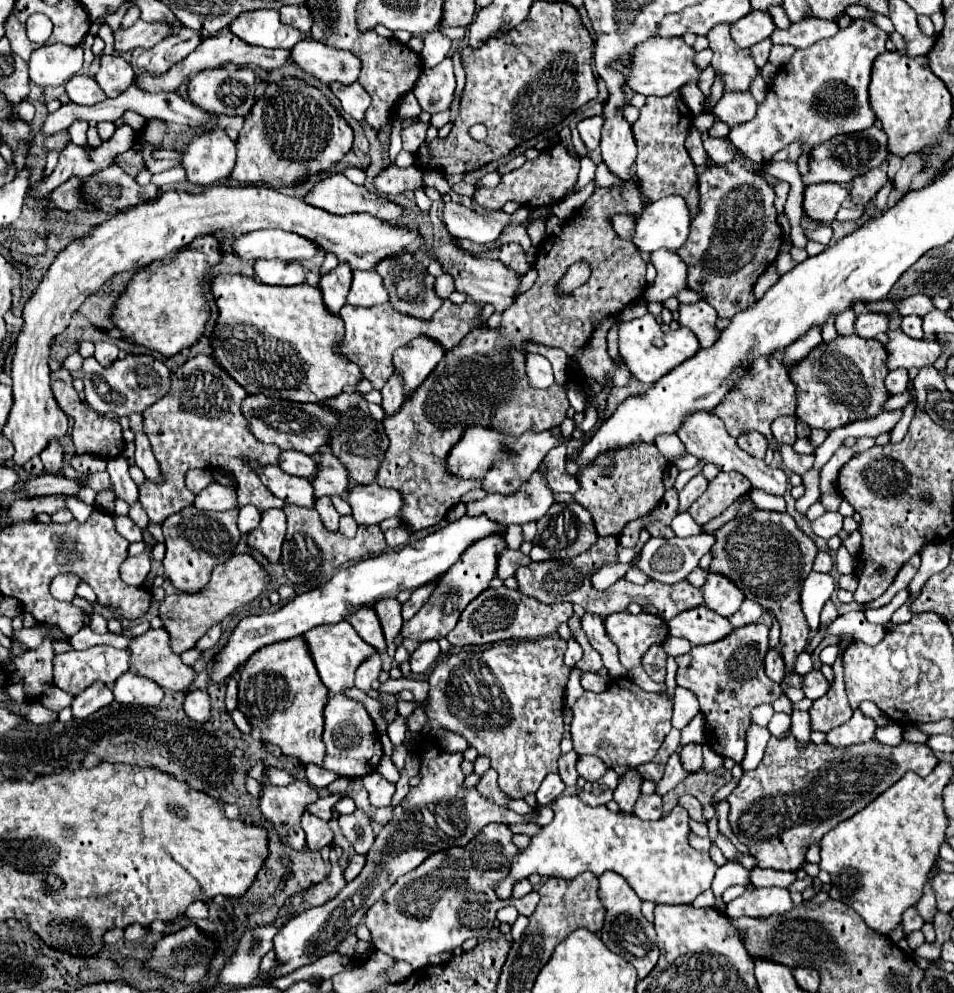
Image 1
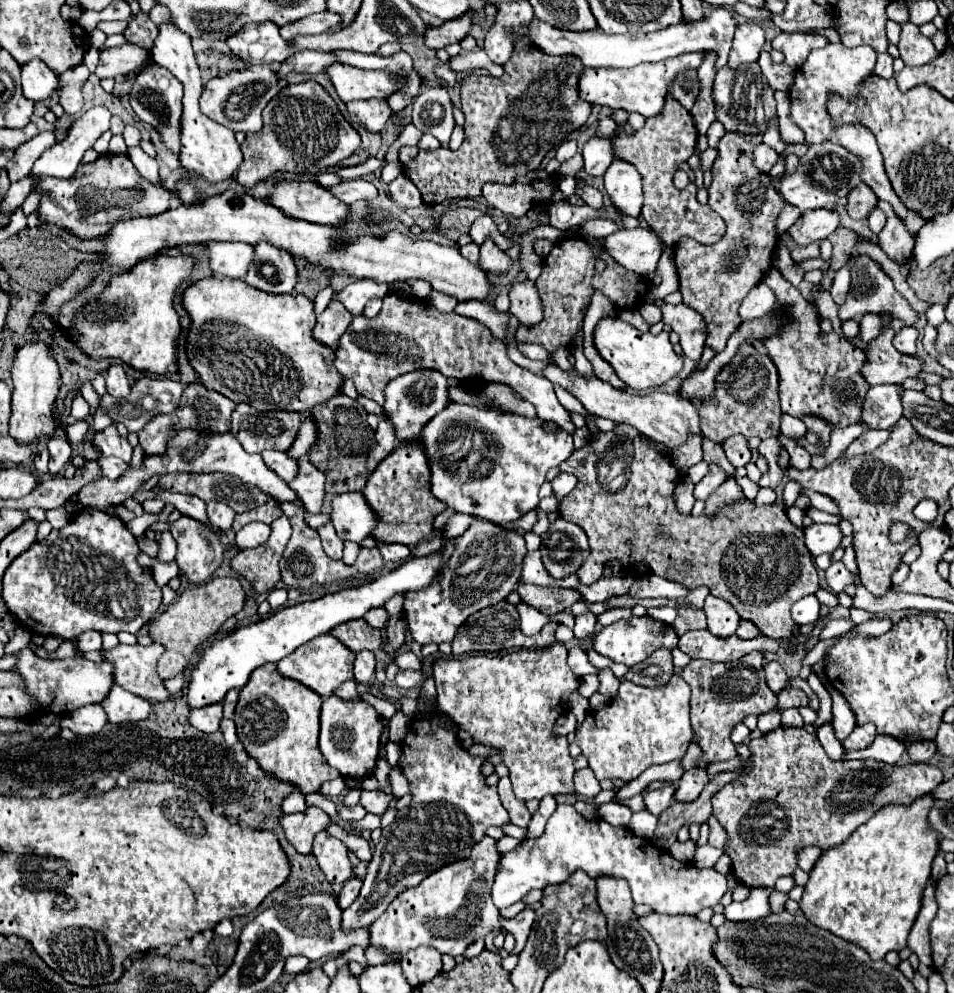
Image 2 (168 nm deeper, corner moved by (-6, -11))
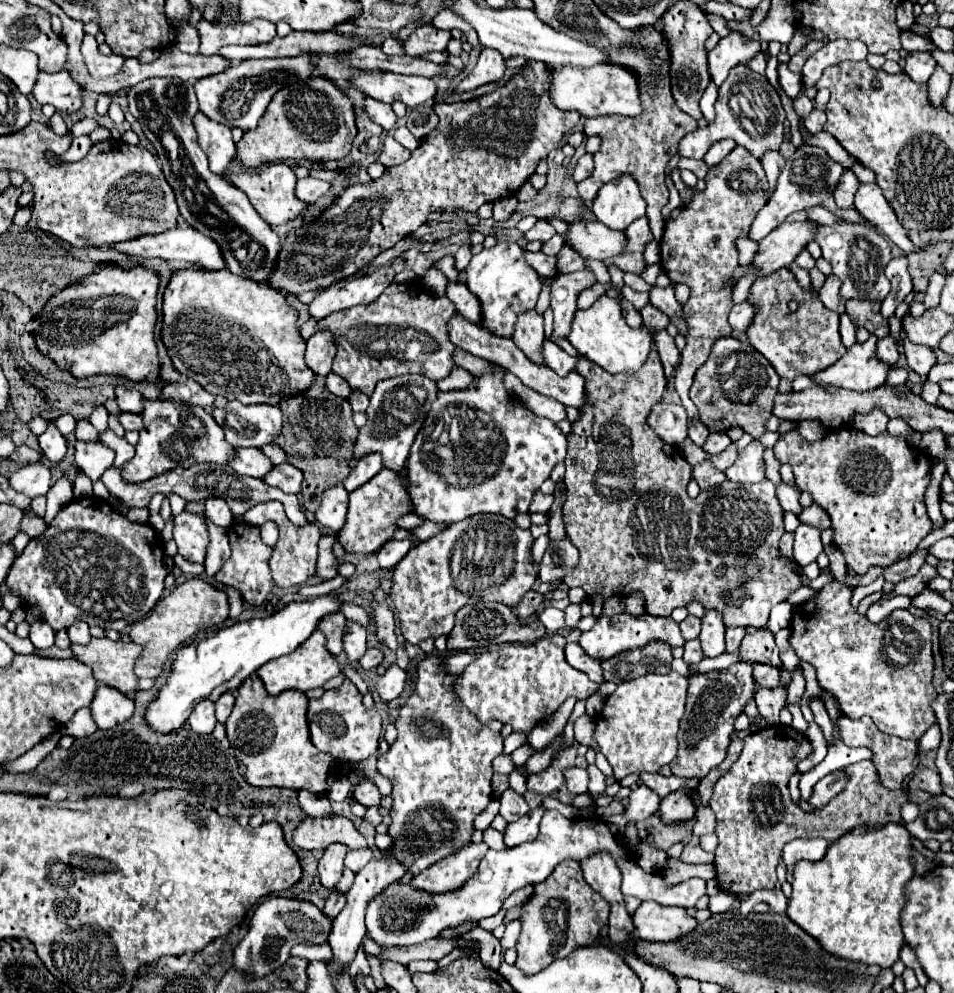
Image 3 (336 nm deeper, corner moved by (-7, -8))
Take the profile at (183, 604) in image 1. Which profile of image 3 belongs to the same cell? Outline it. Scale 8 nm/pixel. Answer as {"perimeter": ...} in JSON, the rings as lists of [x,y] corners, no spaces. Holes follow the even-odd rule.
{"perimeter":[[[194,577],[174,587],[174,591],[168,597],[160,599],[152,607],[146,619],[134,623],[130,629],[132,643],[138,643],[144,647],[134,665],[136,677],[150,677],[150,679],[160,677],[168,657],[174,655],[174,651],[178,651],[198,631],[216,629],[216,625],[222,625],[226,617],[228,617],[228,597],[226,593],[212,587],[208,581]]]}

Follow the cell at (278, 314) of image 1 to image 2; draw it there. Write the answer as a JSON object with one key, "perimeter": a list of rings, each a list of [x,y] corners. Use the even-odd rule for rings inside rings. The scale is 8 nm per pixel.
{"perimeter":[[[213,276],[189,286],[183,294],[183,306],[193,320],[187,336],[187,354],[191,366],[199,372],[201,382],[207,388],[235,400],[237,404],[251,404],[253,408],[259,408],[259,412],[311,412],[317,404],[325,404],[341,392],[343,376],[333,366],[335,350],[315,340],[315,310],[313,302],[307,296],[297,292],[269,294],[255,290],[241,280]]]}

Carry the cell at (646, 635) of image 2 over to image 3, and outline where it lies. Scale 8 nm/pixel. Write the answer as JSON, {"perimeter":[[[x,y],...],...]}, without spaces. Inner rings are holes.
{"perimeter":[[[620,613],[620,615],[612,615],[612,617],[606,617],[606,615],[600,615],[596,625],[582,633],[580,635],[580,641],[578,645],[590,655],[590,657],[600,657],[600,659],[608,659],[616,653],[622,653],[624,649],[632,649],[632,647],[640,647],[640,645],[646,645],[648,641],[654,641],[654,639],[660,639],[664,643],[668,643],[670,647],[682,647],[684,645],[684,639],[680,635],[680,627],[678,623],[672,619],[672,617],[652,617],[648,613],[640,615],[640,617],[634,617],[634,615],[626,615],[626,613]]]}

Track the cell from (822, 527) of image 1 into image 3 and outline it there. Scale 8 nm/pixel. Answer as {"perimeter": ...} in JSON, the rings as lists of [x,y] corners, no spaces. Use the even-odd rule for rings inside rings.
{"perimeter":[[[800,525],[794,533],[794,559],[800,567],[806,567],[808,563],[816,561],[816,557],[822,553],[822,541],[820,541],[820,529],[812,529],[810,525]]]}

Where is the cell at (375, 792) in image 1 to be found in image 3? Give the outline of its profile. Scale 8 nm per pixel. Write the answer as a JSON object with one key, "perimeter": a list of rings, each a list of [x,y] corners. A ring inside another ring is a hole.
{"perimeter":[[[362,779],[362,781],[354,787],[352,797],[354,797],[360,805],[364,805],[364,807],[378,807],[378,805],[380,805],[380,799],[382,799],[378,787],[376,787],[370,779]]]}

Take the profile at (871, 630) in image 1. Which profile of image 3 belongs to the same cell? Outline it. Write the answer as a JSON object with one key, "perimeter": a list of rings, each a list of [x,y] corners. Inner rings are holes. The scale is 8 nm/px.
{"perimeter":[[[799,703],[787,705],[788,710],[792,714],[792,729],[796,729],[798,733],[804,733],[808,729],[806,719],[802,717]]]}

